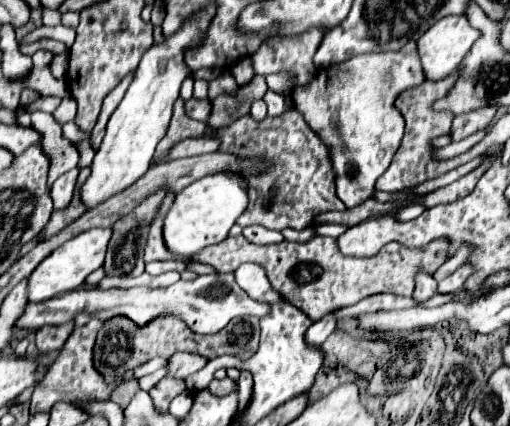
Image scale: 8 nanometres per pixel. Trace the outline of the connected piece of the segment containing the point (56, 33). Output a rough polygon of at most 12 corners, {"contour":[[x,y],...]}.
{"contour":[[63,25],[41,27],[25,35],[19,46],[42,38],[63,42],[70,50],[75,29]]}

